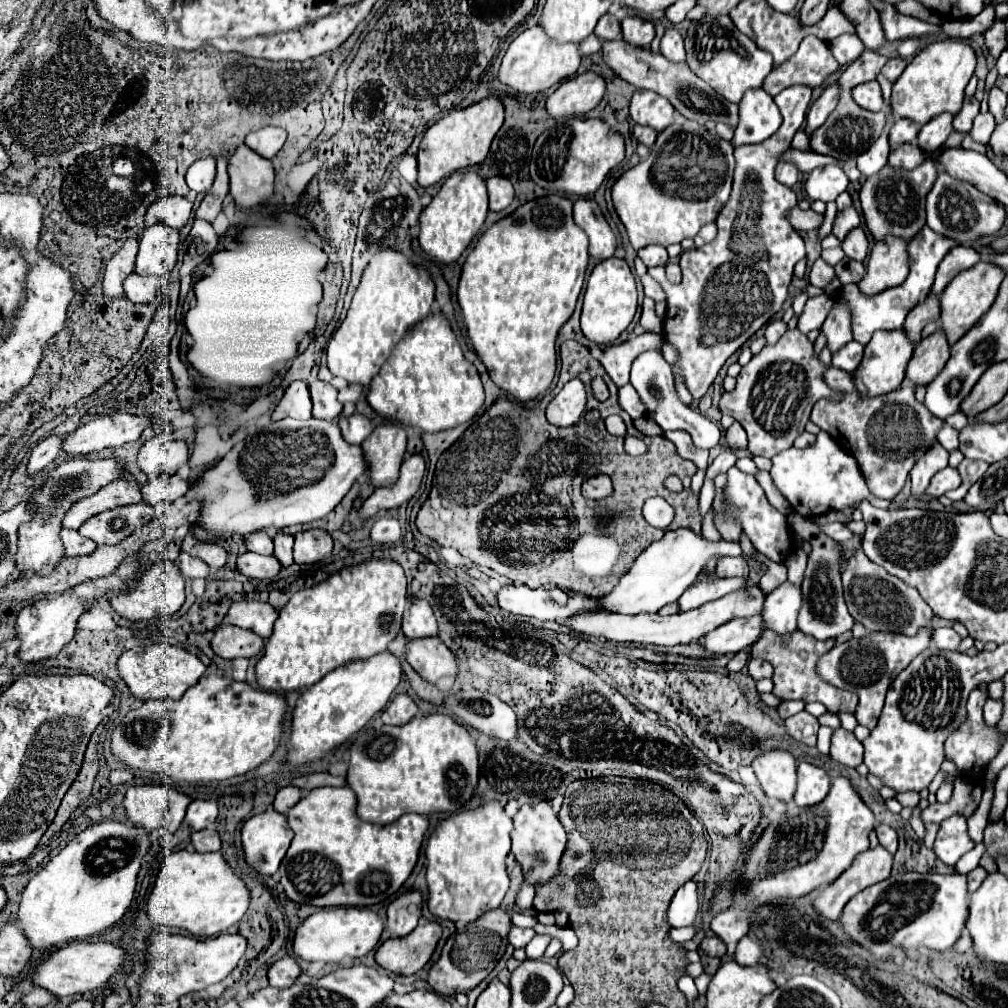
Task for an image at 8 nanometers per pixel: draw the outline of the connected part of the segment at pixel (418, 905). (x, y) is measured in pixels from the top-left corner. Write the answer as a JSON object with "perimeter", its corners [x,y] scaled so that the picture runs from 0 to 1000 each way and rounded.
{"perimeter":[[[407,883],[385,897],[385,913],[387,929],[403,929],[407,927],[419,909],[419,887],[415,883]]]}

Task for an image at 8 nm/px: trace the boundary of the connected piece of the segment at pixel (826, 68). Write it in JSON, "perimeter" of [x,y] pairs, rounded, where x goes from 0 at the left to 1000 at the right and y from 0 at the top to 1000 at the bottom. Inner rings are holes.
{"perimeter":[[[800,36],[794,42],[792,52],[760,75],[757,88],[769,96],[778,87],[788,83],[800,83],[804,87],[810,87],[831,67],[833,63],[825,56],[823,46],[810,36]]]}

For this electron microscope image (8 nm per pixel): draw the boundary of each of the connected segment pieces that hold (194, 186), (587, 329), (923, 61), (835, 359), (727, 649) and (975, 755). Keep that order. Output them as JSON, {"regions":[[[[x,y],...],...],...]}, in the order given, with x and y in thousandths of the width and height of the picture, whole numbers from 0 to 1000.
{"regions":[[[[198,157],[192,161],[185,171],[185,183],[192,190],[204,190],[214,175],[214,159],[212,157]]],[[[607,254],[603,258],[593,260],[583,276],[583,284],[581,284],[581,292],[579,292],[579,304],[577,304],[579,333],[593,341],[609,339],[627,319],[627,315],[631,312],[631,304],[633,304],[631,296],[633,296],[631,278],[629,278],[629,272],[627,272],[625,264],[621,262],[621,258]]],[[[954,40],[927,42],[915,48],[907,60],[899,65],[895,75],[885,85],[885,113],[891,117],[903,117],[911,125],[917,125],[935,111],[950,113],[956,99],[956,87],[962,81],[968,67],[966,50]]],[[[845,337],[839,343],[835,343],[835,347],[831,347],[831,351],[825,351],[825,363],[835,365],[839,369],[847,369],[851,365],[851,361],[855,359],[855,351],[857,351],[857,343]]],[[[756,611],[746,613],[728,613],[712,625],[706,625],[696,633],[696,641],[710,649],[730,649],[750,637],[752,631],[756,631]]],[[[964,685],[962,692],[960,692],[960,700],[958,700],[958,704],[960,704],[958,714],[938,734],[938,752],[946,754],[948,762],[952,762],[956,766],[956,772],[960,772],[960,774],[968,774],[972,770],[972,764],[978,762],[978,758],[990,748],[990,744],[994,740],[994,732],[992,732],[990,724],[978,720],[974,714],[974,700],[978,694],[980,694],[978,687]]]]}

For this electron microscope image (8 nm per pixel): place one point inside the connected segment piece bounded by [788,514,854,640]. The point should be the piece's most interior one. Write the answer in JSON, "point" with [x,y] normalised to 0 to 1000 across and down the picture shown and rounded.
{"point":[817,610]}

